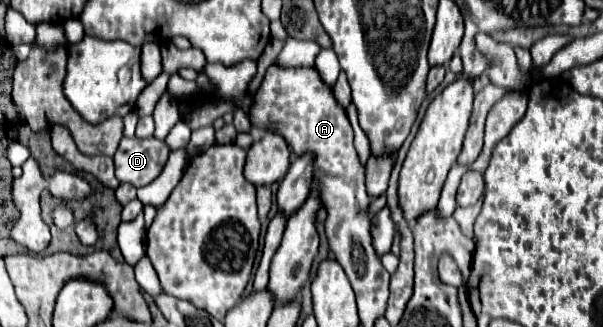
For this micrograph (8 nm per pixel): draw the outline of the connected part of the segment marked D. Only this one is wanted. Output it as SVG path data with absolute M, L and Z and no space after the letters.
M124 137L114 155L116 177L120 181L132 183L134 187L144 187L162 173L170 151L172 149L166 145L166 141L160 141L156 137Z

